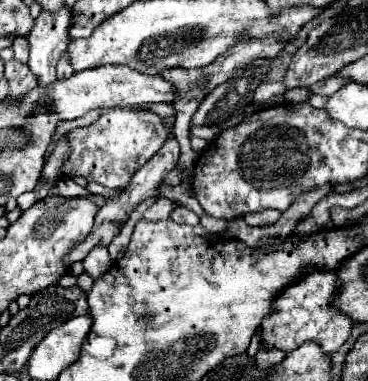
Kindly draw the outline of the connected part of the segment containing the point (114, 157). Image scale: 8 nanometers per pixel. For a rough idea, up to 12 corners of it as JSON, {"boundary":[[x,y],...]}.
{"boundary":[[103,110],[69,134],[63,176],[107,188],[133,172],[171,130],[145,110]]}

